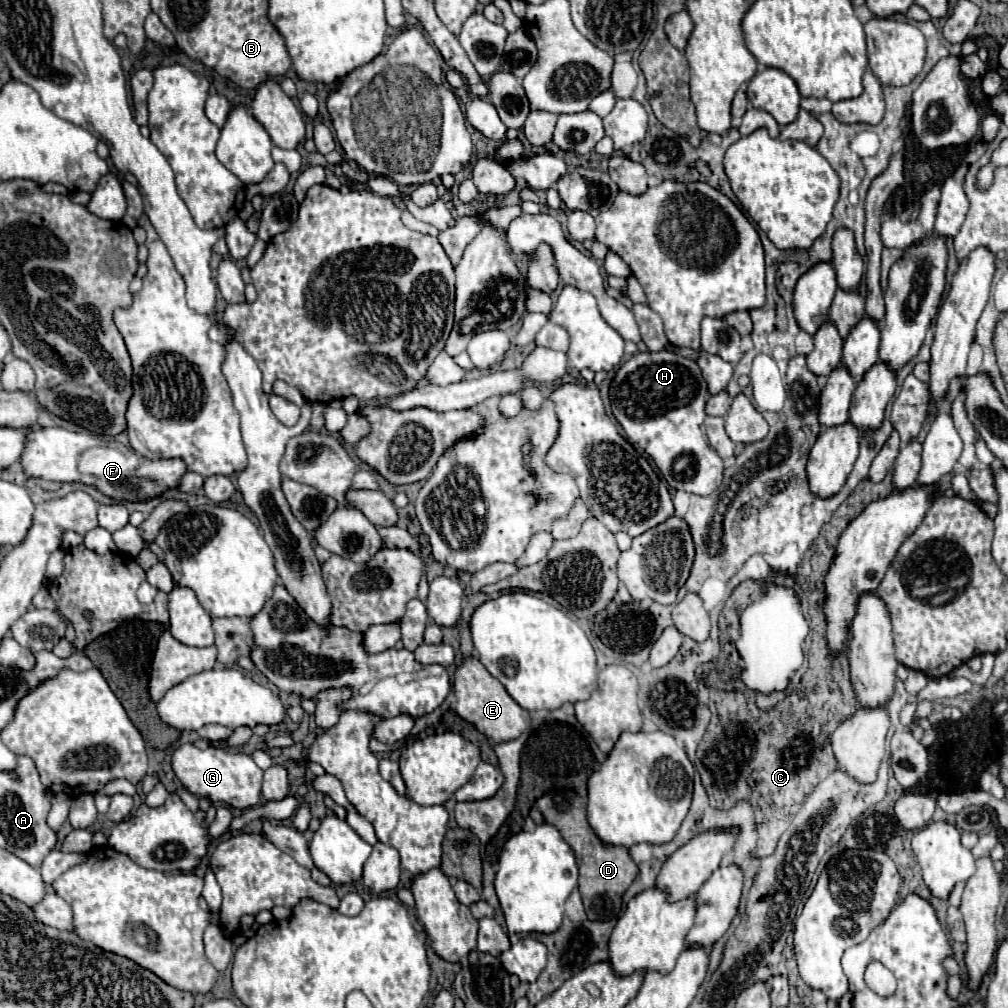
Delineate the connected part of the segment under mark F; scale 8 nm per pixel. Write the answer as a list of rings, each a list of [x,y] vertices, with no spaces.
[[[42,412],[37,421],[41,428],[29,432],[25,452],[21,458],[27,476],[37,476],[55,482],[81,482],[97,488],[101,494],[115,500],[147,502],[163,496],[167,490],[177,490],[181,478],[187,474],[181,458],[143,458],[137,452],[115,442],[111,436],[97,436],[53,413]]]

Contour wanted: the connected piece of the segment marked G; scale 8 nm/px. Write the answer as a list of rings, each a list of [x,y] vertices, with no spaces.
[[[183,744],[175,750],[171,764],[181,784],[197,798],[209,798],[215,804],[225,804],[237,810],[253,808],[261,802],[263,770],[245,752],[225,750],[219,746],[209,746],[207,750],[199,750],[195,744]]]

